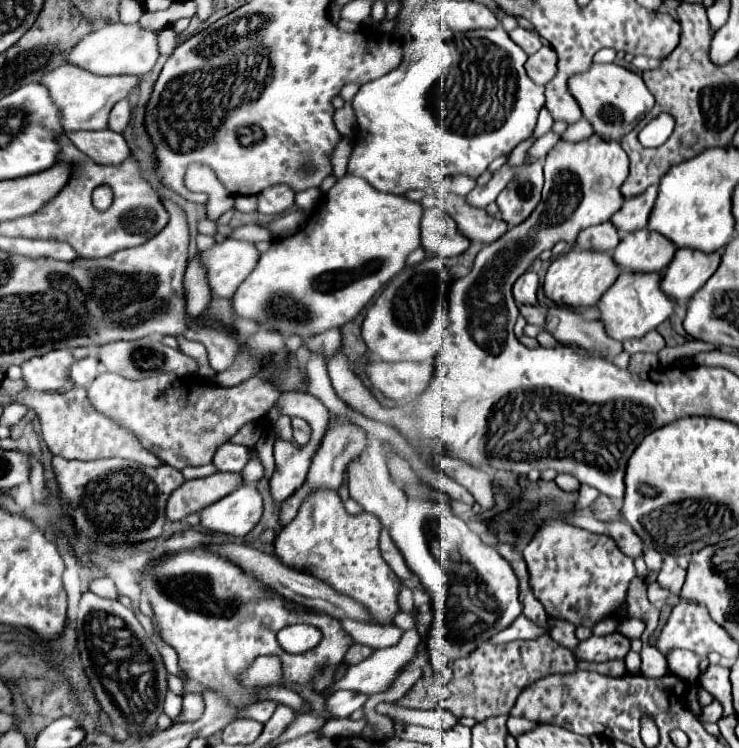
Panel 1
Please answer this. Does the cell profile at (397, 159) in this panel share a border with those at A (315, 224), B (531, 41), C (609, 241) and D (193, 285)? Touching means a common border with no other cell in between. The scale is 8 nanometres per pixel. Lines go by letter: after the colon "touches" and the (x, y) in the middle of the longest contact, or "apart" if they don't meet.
A: touches (374, 186)
B: touches (517, 44)
C: apart
D: apart

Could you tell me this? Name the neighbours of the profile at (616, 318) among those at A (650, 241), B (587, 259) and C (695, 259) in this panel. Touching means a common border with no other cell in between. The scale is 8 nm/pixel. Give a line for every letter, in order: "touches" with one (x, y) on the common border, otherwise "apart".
A: touches (641, 272)
B: touches (606, 290)
C: touches (664, 293)

